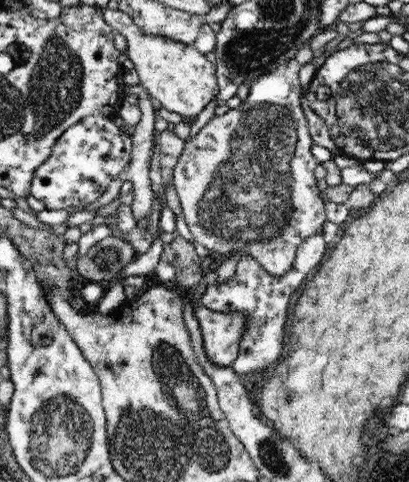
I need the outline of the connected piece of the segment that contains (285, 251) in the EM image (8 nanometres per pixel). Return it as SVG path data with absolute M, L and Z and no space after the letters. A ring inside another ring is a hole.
M293 58L258 76L239 108L215 115L194 138L184 140L184 149L172 174L172 184L193 241L221 254L243 250L271 276L283 276L291 270L299 246L306 238L319 234L322 224L328 220L314 173L319 162L312 155L312 136L300 102L303 96L299 78L301 65Z

